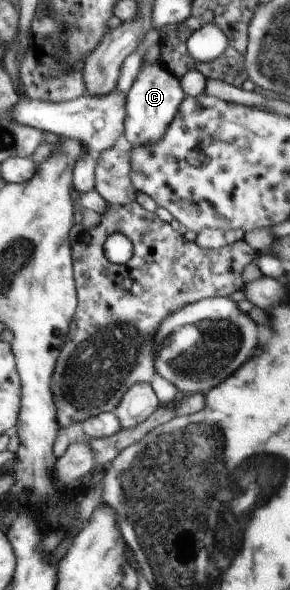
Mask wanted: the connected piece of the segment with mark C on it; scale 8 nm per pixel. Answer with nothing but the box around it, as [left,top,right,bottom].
[124,61,185,148]

